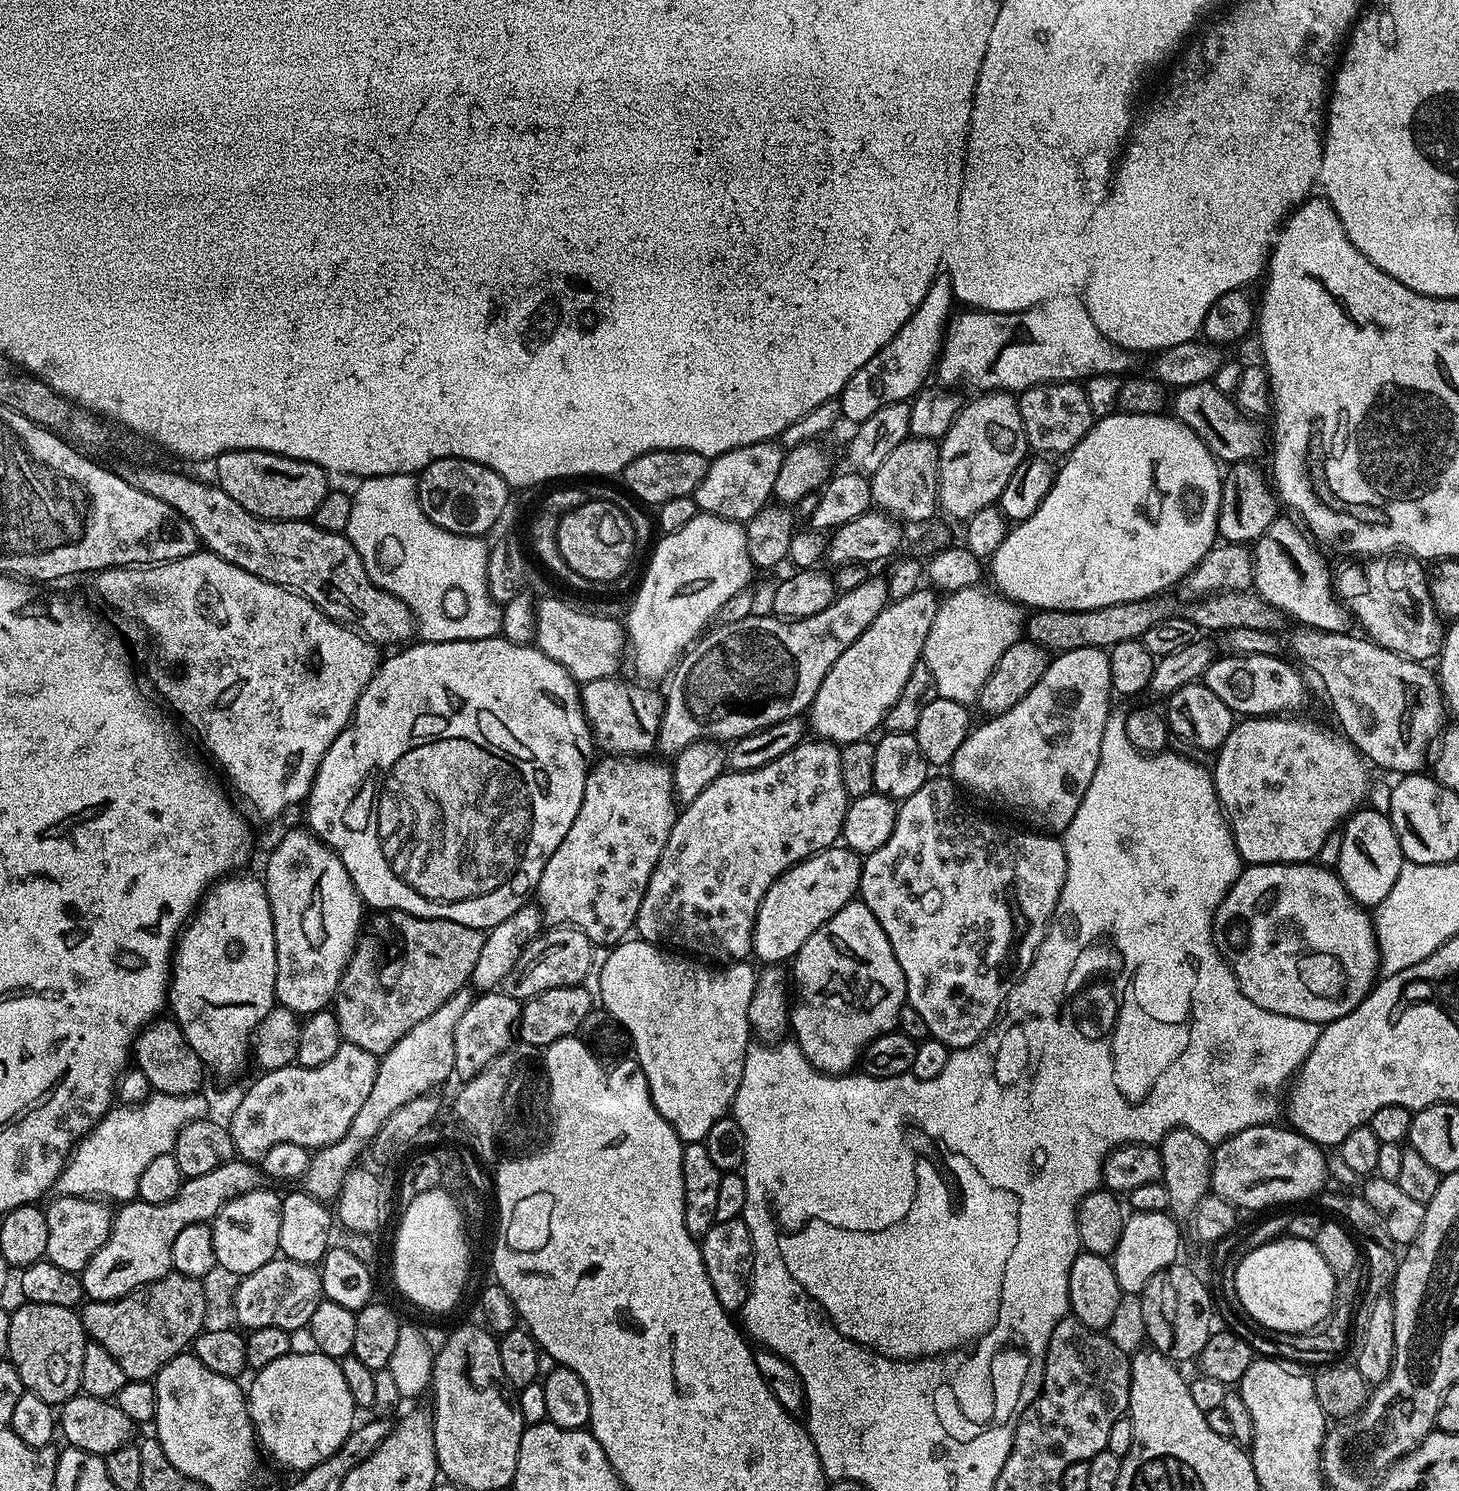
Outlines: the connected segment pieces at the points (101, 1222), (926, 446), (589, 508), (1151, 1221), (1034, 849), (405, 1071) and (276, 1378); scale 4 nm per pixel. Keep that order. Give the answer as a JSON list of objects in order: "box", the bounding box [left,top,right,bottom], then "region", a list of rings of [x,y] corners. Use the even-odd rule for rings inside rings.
[{"box":[46,1196,114,1273],"region":[[[61,1196],[52,1205],[47,1205],[46,1258],[54,1266],[62,1266],[67,1272],[81,1273],[94,1258],[96,1251],[108,1240],[112,1229],[114,1212],[107,1203],[87,1196]]]},{"box":[871,440,940,524],"region":[[[903,440],[886,457],[886,462],[871,473],[872,503],[882,513],[895,517],[900,522],[909,520],[912,524],[920,524],[932,515],[937,515],[936,491],[938,490],[938,462],[940,446],[935,440]]]},{"box":[558,498,636,585],"region":[[[588,498],[582,506],[561,518],[558,550],[562,550],[562,558],[566,558],[566,566],[570,566],[574,574],[582,574],[582,578],[600,585],[618,579],[631,566],[636,552],[636,532],[631,518],[618,505]]]},{"box":[1110,1212,1180,1294],"region":[[[1132,1212],[1125,1215],[1122,1234],[1118,1238],[1118,1246],[1114,1246],[1110,1257],[1114,1278],[1118,1280],[1121,1293],[1139,1294],[1143,1292],[1146,1282],[1158,1274],[1158,1270],[1166,1270],[1177,1263],[1180,1252],[1180,1228],[1177,1217],[1168,1212]]]},{"box":[859,775,1066,1048],"region":[[[933,775],[910,798],[899,801],[896,810],[894,830],[878,850],[874,850],[869,856],[863,857],[860,870],[859,899],[866,906],[870,906],[870,914],[878,918],[878,926],[886,930],[886,938],[890,938],[890,946],[894,950],[894,958],[898,958],[898,966],[902,966],[902,974],[908,991],[907,1007],[918,1010],[928,1027],[929,1037],[942,1042],[949,1048],[968,1048],[974,1042],[978,1042],[996,1023],[1004,1003],[1008,1001],[1008,995],[1016,988],[1016,984],[1026,974],[1026,970],[1034,962],[1036,952],[1040,949],[1040,943],[1044,935],[1048,933],[1048,924],[1052,920],[1054,910],[1060,901],[1062,886],[1066,882],[1066,850],[1063,839],[1052,834],[1045,834],[1039,830],[1027,830],[1019,832],[1016,828],[1003,828],[976,812],[971,812],[964,805],[961,789],[955,780],[947,775]]]},{"box":[304,987,474,1201],"region":[[[471,987],[459,988],[449,1000],[442,1002],[442,1006],[438,1006],[438,1010],[434,1010],[434,1014],[430,1014],[430,1018],[422,1018],[422,1022],[418,1022],[414,1030],[402,1034],[402,1038],[394,1042],[390,1051],[384,1053],[377,1063],[374,1087],[370,1090],[366,1102],[362,1104],[361,1110],[358,1110],[350,1130],[338,1142],[317,1149],[313,1153],[304,1179],[306,1192],[319,1200],[333,1201],[343,1188],[348,1173],[359,1161],[357,1159],[360,1154],[363,1150],[365,1153],[371,1145],[386,1119],[390,1118],[399,1106],[406,1106],[406,1102],[435,1093],[437,1091],[435,1088],[439,1084],[446,1083],[448,1076],[450,1080],[454,1073],[454,1030],[462,1014],[466,1014],[472,999],[474,999],[474,992]]]},{"box":[246,1350,358,1474],"region":[[[315,1350],[287,1352],[282,1358],[270,1362],[270,1366],[255,1373],[252,1385],[246,1388],[246,1403],[252,1425],[256,1431],[259,1447],[269,1452],[284,1468],[293,1468],[296,1474],[303,1474],[330,1458],[346,1442],[357,1423],[358,1409],[354,1398],[350,1398],[350,1389],[346,1387],[346,1378],[342,1378],[340,1360]]]}]

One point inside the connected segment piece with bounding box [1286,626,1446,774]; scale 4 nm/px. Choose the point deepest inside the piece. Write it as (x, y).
(1388, 706)

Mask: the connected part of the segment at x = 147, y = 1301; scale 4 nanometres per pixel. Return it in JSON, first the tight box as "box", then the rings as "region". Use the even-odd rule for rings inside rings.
{"box":[79,1271,208,1380],"region":[[[171,1271],[117,1300],[85,1303],[79,1309],[85,1337],[107,1350],[129,1380],[152,1380],[166,1362],[181,1355],[205,1331],[208,1296],[204,1284],[203,1279],[195,1280]]]}

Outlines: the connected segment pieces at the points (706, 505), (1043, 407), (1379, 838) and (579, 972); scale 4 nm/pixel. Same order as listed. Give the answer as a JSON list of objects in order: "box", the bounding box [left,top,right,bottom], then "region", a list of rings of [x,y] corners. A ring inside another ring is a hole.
[{"box":[694,440,784,522],"region":[[[763,440],[754,446],[745,448],[730,448],[719,453],[715,461],[709,463],[705,478],[698,485],[694,493],[697,509],[706,514],[714,514],[718,518],[747,522],[755,518],[760,511],[767,508],[773,499],[774,482],[778,479],[778,469],[782,467],[784,452],[779,443]]]},{"box":[1018,382,1094,457],"region":[[[1076,382],[1039,384],[1019,393],[1018,399],[1028,446],[1037,457],[1067,457],[1093,426],[1094,413],[1088,393],[1081,385],[1079,388]]]},{"box":[1334,807,1406,910],"region":[[[1361,807],[1344,821],[1342,854],[1334,871],[1352,899],[1372,910],[1382,902],[1382,898],[1386,898],[1386,894],[1390,894],[1390,890],[1394,890],[1394,882],[1398,882],[1398,874],[1406,861],[1392,821],[1383,811],[1375,812],[1368,807]]]},{"box":[502,924,594,1001],"region":[[[572,924],[548,926],[539,936],[532,939],[518,954],[518,962],[506,974],[502,990],[510,994],[510,998],[526,1001],[542,994],[542,990],[555,990],[557,986],[583,985],[586,974],[594,970],[592,964],[594,945],[588,935]]]}]

